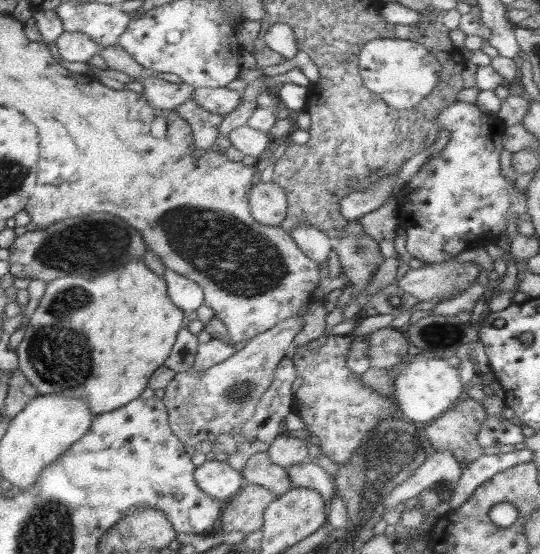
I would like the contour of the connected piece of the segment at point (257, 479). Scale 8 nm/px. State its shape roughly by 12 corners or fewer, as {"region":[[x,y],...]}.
{"region":[[254,453],[241,475],[277,497],[294,487],[288,471]]}

